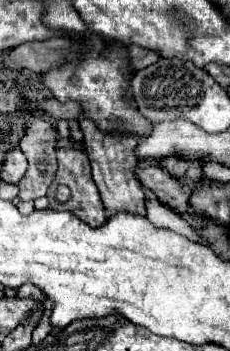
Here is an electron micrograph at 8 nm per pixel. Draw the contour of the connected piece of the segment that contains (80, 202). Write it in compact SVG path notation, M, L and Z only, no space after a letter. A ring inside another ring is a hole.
M71 147L59 149L57 163L59 169L55 173L55 181L47 191L47 209L67 209L75 213L81 221L87 221L87 225L103 225L105 209L91 179L91 165L87 153ZM59 185L67 185L71 189L71 199L63 205L55 201L55 191Z

